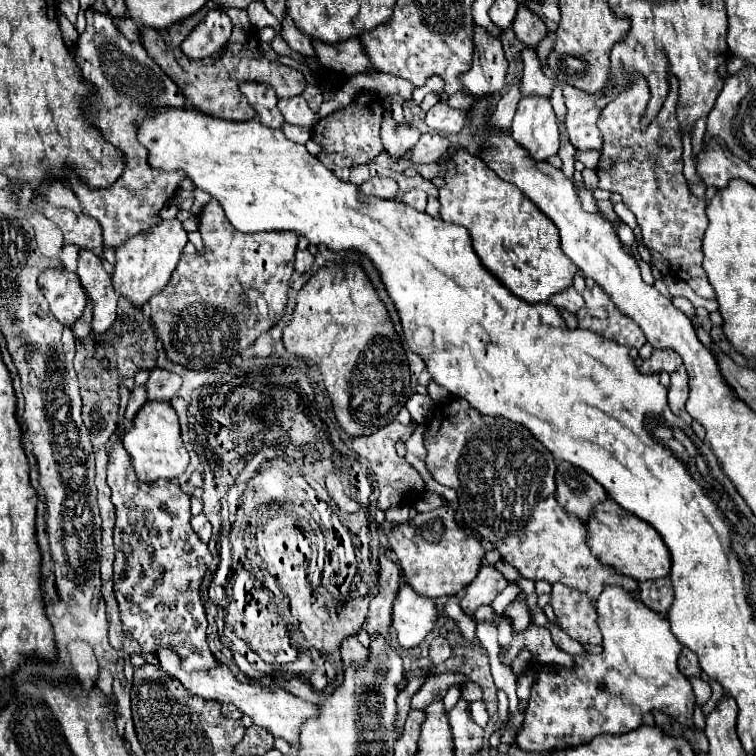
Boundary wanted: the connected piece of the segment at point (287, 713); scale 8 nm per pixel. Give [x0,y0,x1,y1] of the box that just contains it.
[157,649,319,745]

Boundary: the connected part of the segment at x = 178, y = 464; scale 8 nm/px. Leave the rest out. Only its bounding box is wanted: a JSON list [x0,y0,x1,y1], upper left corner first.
[123,401,189,481]

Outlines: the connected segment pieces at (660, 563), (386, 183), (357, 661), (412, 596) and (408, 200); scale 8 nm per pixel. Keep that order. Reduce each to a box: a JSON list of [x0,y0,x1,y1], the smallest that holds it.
[[587,499,671,583],[361,177,399,199],[341,637,367,667],[393,585,439,649],[401,191,427,211]]

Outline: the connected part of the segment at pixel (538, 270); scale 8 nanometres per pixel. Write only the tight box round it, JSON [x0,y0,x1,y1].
[439,151,577,303]

